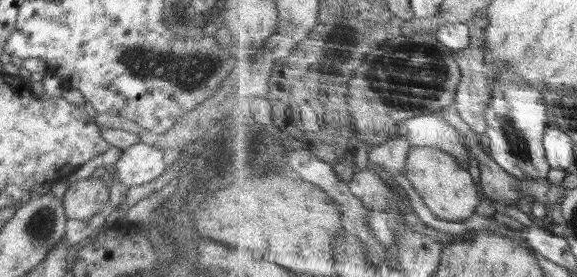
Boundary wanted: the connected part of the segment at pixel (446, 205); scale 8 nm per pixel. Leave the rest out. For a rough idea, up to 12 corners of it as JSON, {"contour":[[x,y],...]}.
{"contour":[[411,147],[407,177],[440,220],[481,204],[474,176],[438,147]]}

